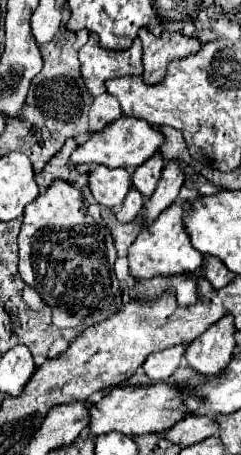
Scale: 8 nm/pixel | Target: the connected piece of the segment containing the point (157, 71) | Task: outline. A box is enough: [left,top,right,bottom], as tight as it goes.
[138,29,200,85]

